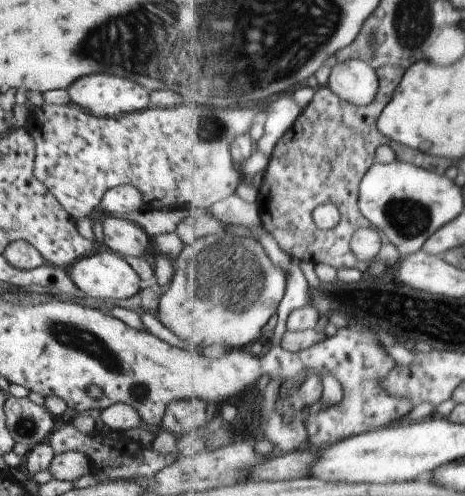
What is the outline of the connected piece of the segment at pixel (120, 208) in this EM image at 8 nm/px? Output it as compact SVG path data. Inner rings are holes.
M131 184L116 186L105 192L99 208L103 208L102 211L111 216L131 214L144 209L143 194Z

